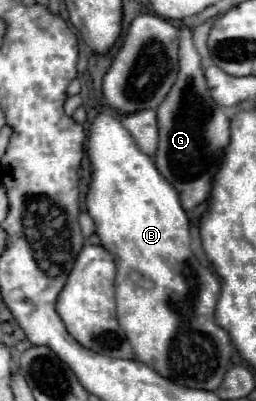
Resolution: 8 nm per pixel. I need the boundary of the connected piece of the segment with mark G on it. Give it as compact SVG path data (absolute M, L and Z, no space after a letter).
M180 22L180 70L166 100L158 106L160 144L156 152L158 172L178 190L182 208L194 210L212 190L212 180L222 166L224 150L230 144L230 118L206 88L204 64L192 42L192 32L186 22Z

